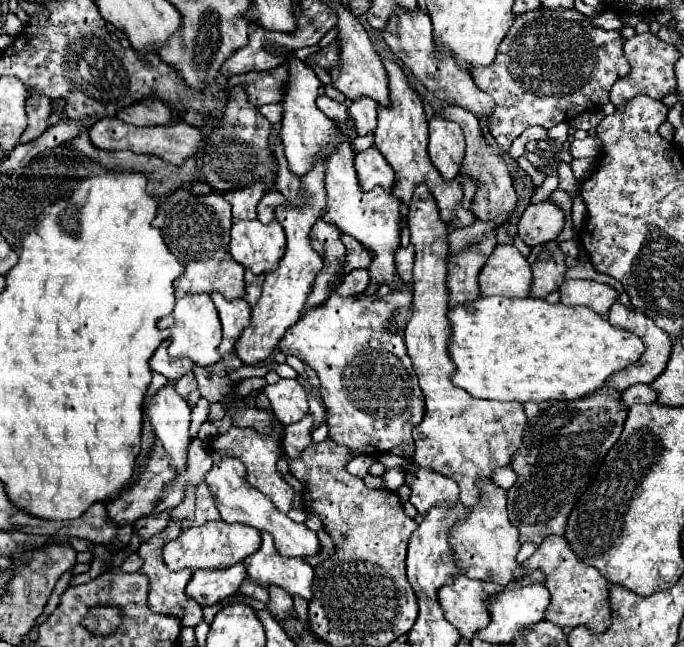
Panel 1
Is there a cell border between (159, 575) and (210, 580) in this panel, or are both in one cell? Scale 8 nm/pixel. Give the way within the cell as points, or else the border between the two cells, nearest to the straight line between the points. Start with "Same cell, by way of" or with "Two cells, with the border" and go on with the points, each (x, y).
Two cells, with the border (193, 572), (192, 579), (190, 579), (190, 582), (186, 587), (186, 593), (190, 597), (193, 597), (203, 608)

